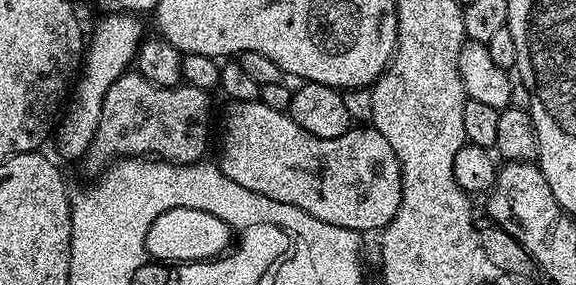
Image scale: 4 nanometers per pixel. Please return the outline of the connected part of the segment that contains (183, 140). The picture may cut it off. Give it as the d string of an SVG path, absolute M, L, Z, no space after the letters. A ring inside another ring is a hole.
M136 72L121 74L103 96L103 112L83 165L100 171L114 160L146 156L163 162L202 161L209 146L209 98L210 91L194 86L160 86Z

